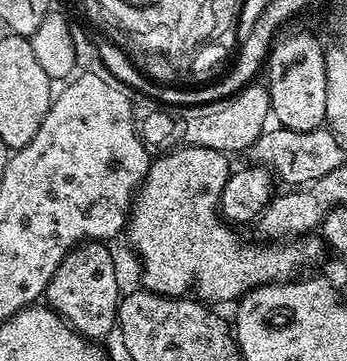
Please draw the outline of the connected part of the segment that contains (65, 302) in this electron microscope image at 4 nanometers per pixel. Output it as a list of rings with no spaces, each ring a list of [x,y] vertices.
[[[85,240],[61,259],[53,279],[49,279],[45,301],[64,321],[88,339],[107,337],[117,325],[119,316],[119,273],[115,270],[115,257],[101,241]]]

